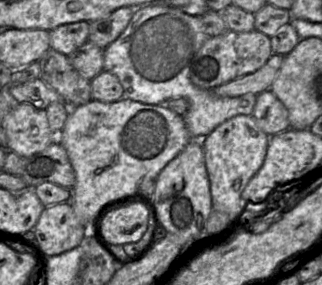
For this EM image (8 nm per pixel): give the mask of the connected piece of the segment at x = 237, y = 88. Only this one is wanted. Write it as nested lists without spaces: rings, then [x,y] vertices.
[[[273,53],[257,71],[233,79],[212,90],[221,97],[237,97],[246,93],[260,94],[270,89],[281,68],[283,59],[283,55]]]

